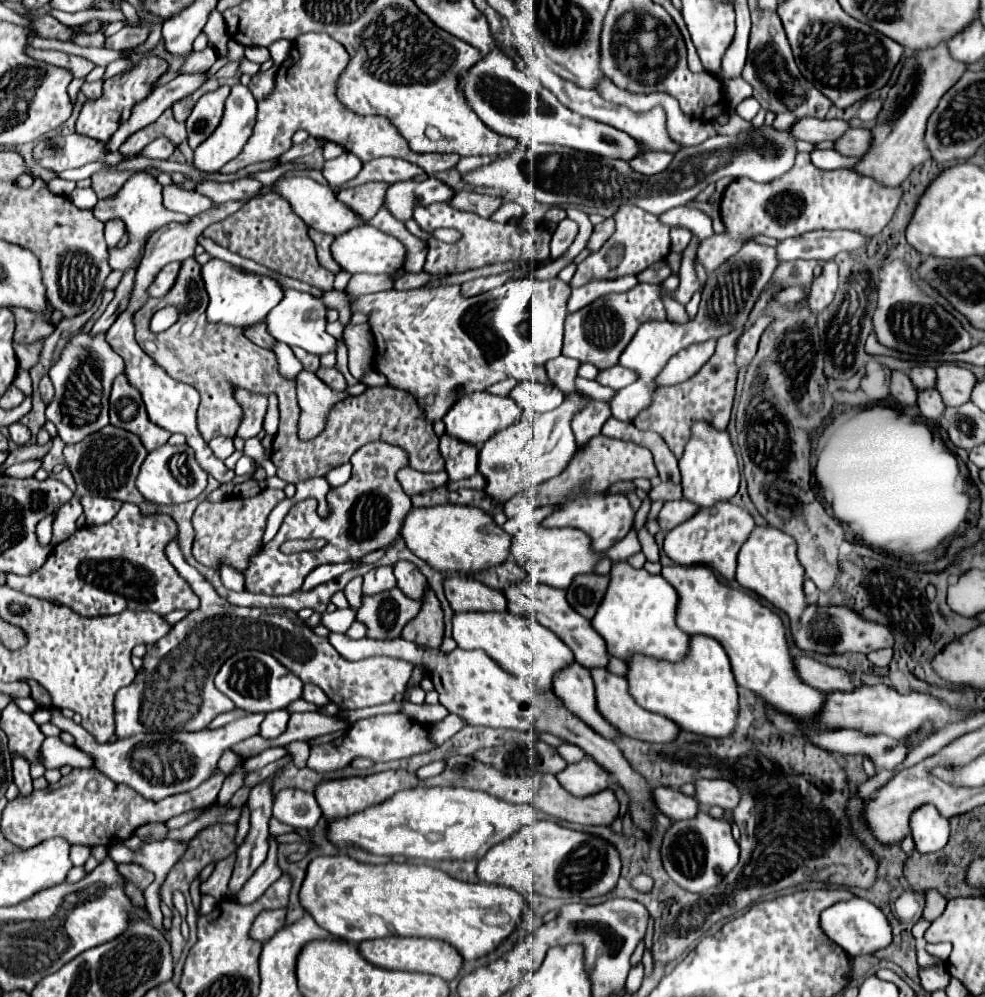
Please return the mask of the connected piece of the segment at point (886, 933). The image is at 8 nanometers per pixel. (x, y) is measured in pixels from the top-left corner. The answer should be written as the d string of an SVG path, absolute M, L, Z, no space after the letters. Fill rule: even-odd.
M853 898L849 902L837 902L821 912L819 926L823 934L837 946L841 946L849 956L861 956L861 954L873 954L877 950L883 950L891 944L891 926L885 918L885 914L871 902L863 898Z

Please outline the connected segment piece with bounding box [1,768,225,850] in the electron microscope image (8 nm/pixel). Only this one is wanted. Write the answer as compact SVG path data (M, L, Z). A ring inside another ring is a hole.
M75 768L67 776L63 776L59 782L49 784L43 790L33 790L29 796L19 794L15 800L7 802L3 820L1 820L1 832L11 844L19 846L21 850L33 848L41 844L43 840L49 840L55 836L65 838L69 844L111 848L115 844L123 844L143 824L165 822L183 812L213 804L217 800L223 780L225 780L225 774L217 769L207 782L203 782L203 786L197 786L195 790L187 794L175 794L155 802L155 800L143 798L141 794L131 790L127 784L111 782L107 776L99 774L95 768L89 768L89 770Z

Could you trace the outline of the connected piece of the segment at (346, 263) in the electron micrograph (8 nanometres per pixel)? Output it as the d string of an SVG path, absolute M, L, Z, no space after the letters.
M371 224L355 226L355 230L339 234L331 244L331 254L335 256L335 262L351 274L397 274L405 264L405 246Z

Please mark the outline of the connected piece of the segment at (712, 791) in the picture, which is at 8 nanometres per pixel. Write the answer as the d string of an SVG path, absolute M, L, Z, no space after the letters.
M697 780L697 802L703 810L709 806L721 806L733 810L739 804L739 788L729 780Z

